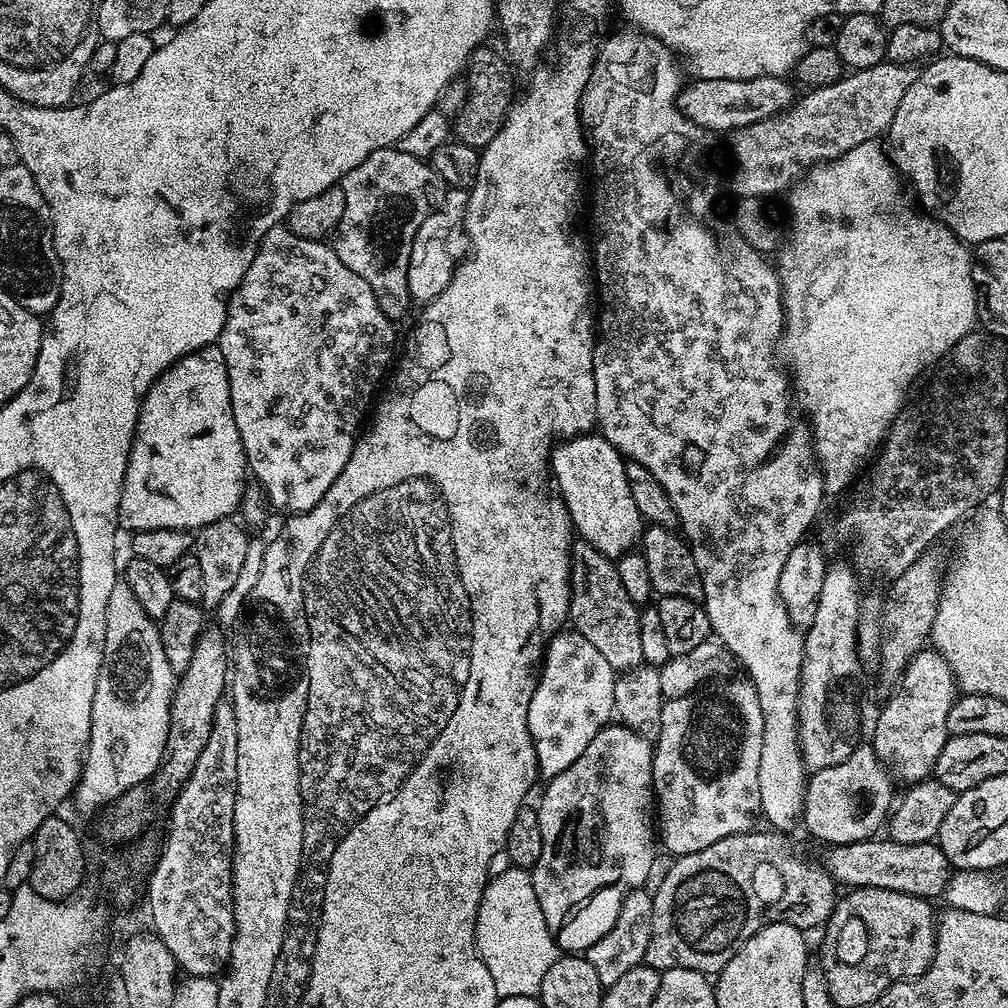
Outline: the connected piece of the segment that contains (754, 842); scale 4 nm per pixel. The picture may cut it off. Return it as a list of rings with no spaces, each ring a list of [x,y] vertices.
[[[780,830],[768,832],[739,832],[718,838],[714,846],[694,854],[677,856],[668,873],[652,892],[654,902],[654,930],[650,946],[646,946],[644,963],[657,972],[681,968],[698,970],[705,974],[718,974],[738,954],[738,950],[760,928],[771,924],[789,924],[801,930],[827,925],[838,899],[838,885],[823,863],[807,860],[796,853],[796,848]]]

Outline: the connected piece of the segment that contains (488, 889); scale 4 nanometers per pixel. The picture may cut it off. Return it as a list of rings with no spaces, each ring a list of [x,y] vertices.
[[[502,851],[490,858],[488,874],[491,879],[484,888],[476,915],[476,948],[480,952],[482,962],[486,962],[486,970],[490,970],[490,978],[494,978],[497,997],[539,997],[546,970],[554,966],[554,962],[562,953],[556,946],[556,938],[552,935],[550,926],[546,926],[546,914],[542,914],[542,906],[538,906],[538,894],[534,894],[531,871],[513,866],[508,853]]]

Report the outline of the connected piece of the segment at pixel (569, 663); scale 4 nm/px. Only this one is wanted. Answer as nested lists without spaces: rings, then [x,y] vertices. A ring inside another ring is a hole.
[[[561,630],[548,641],[528,711],[528,729],[541,777],[551,778],[574,766],[582,758],[582,750],[594,742],[594,734],[608,727],[616,711],[616,678],[610,662],[575,630]]]

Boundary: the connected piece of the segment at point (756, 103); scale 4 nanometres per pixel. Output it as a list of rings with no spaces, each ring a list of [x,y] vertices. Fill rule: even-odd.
[[[759,76],[749,80],[735,80],[734,78],[699,78],[685,83],[680,89],[680,97],[676,104],[690,122],[702,126],[709,134],[725,132],[731,134],[737,132],[742,126],[750,126],[754,122],[762,122],[766,118],[775,116],[777,112],[784,112],[792,107],[797,99],[795,92],[782,76]]]

